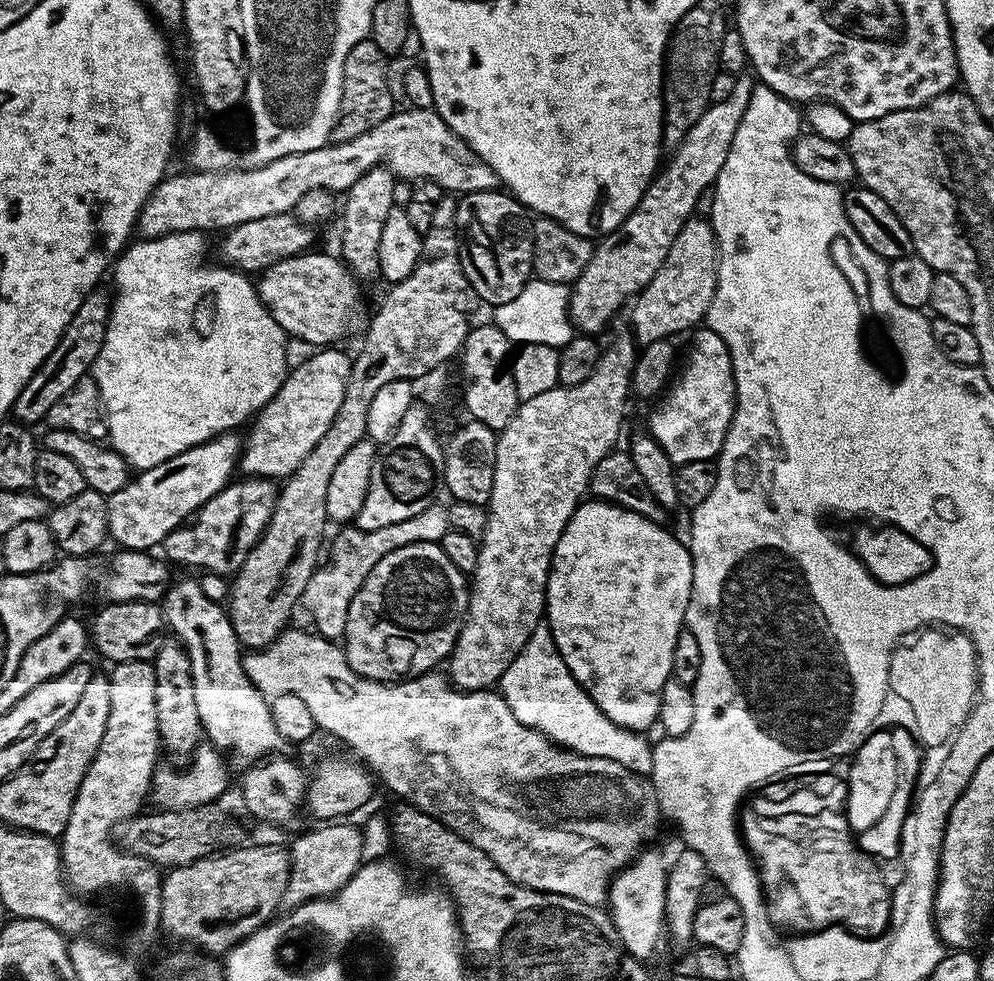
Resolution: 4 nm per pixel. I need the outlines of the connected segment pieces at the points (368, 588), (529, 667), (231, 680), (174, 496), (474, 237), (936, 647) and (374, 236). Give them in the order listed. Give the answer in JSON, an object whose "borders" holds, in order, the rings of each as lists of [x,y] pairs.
{"borders":[[[[414,542],[386,554],[386,558],[382,558],[382,562],[370,570],[358,594],[354,594],[350,602],[342,637],[344,661],[359,676],[381,682],[399,682],[439,669],[439,664],[451,657],[458,642],[464,617],[468,614],[469,591],[470,584],[465,573],[460,572],[458,566],[446,558],[446,554],[442,554],[439,543]]],[[[541,622],[534,634],[530,634],[526,646],[522,646],[500,679],[498,691],[518,722],[538,730],[553,744],[580,756],[610,758],[643,777],[651,773],[653,745],[647,744],[641,733],[619,728],[598,710],[586,690],[570,674],[547,623]]],[[[199,579],[180,580],[162,597],[167,627],[189,658],[194,688],[194,705],[203,735],[212,747],[233,756],[243,766],[251,766],[281,751],[286,742],[270,718],[269,701],[244,672],[242,645],[234,634],[227,611],[217,601],[202,594]]],[[[235,431],[222,432],[215,440],[207,444],[199,444],[182,454],[174,454],[166,462],[153,468],[143,469],[139,474],[133,475],[122,490],[108,497],[108,535],[120,543],[124,550],[152,550],[152,547],[163,545],[175,528],[181,527],[193,514],[199,512],[202,505],[211,496],[218,494],[233,479],[232,471],[238,468],[238,461],[242,451],[241,437],[236,437]]],[[[491,188],[465,192],[456,201],[456,229],[460,231],[462,270],[477,297],[489,306],[505,304],[533,279],[532,222],[529,209],[515,196]]],[[[926,628],[919,631],[912,639],[914,639],[909,645],[909,642],[901,643],[899,646],[893,647],[892,657],[888,663],[888,668],[892,671],[892,677],[889,678],[888,684],[896,684],[896,691],[900,693],[900,696],[904,696],[908,699],[909,704],[912,704],[913,708],[916,708],[918,724],[915,728],[919,735],[919,741],[924,745],[932,746],[934,748],[945,744],[959,731],[961,725],[964,724],[964,720],[968,717],[972,710],[972,706],[975,704],[975,698],[978,694],[978,661],[976,658],[976,648],[972,644],[972,640],[969,639],[967,633],[959,632],[956,630],[945,630],[942,628]]],[[[377,166],[362,178],[358,178],[358,182],[354,182],[354,186],[350,186],[343,197],[342,215],[339,217],[341,220],[338,252],[349,270],[352,271],[352,275],[361,281],[377,279],[380,276],[378,241],[382,238],[386,218],[390,218],[390,210],[398,204],[396,184],[398,185],[398,180],[393,176],[391,168]]]]}

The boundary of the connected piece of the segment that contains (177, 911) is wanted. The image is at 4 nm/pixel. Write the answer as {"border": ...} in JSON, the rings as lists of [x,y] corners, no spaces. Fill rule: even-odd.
{"border":[[[248,844],[245,848],[222,851],[226,850],[200,857],[188,865],[169,867],[160,881],[163,931],[205,954],[227,953],[269,923],[281,911],[286,882],[290,882],[287,847]]]}

